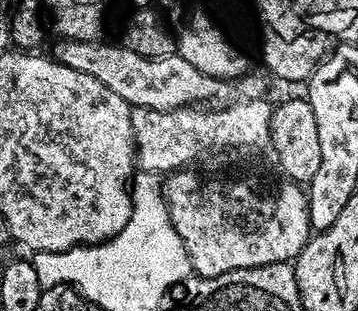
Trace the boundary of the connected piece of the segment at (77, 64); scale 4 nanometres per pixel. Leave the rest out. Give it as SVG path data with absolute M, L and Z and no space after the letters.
M61 40L52 52L53 58L68 68L78 72L89 73L96 80L101 81L108 89L117 93L118 97L126 100L131 107L158 109L170 111L168 99L168 75L174 75L174 69L184 65L186 60L179 56L167 55L164 58L146 58L134 53L121 44L108 45L101 40L90 42L74 42Z

